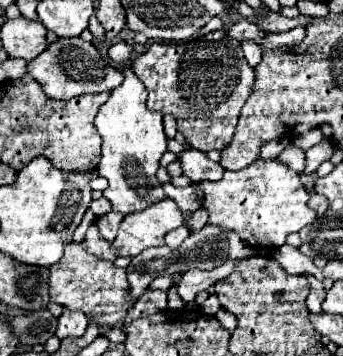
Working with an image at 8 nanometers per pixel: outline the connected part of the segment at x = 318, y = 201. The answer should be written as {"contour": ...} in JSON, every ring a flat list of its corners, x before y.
{"contour":[[313,193,311,199,309,199,309,207,317,213,317,217,321,217,321,215,327,211,327,197]]}

